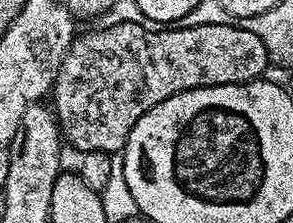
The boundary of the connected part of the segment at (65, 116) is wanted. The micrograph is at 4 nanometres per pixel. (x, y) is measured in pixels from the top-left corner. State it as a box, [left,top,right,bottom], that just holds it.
[51,21,271,155]

